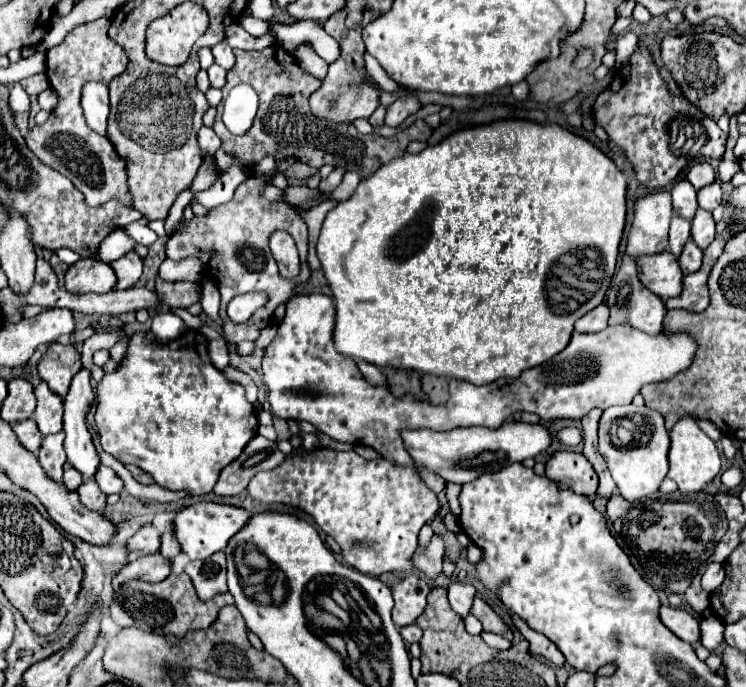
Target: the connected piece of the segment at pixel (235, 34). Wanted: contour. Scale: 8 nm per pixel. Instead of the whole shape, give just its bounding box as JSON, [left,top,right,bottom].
[224,23,274,49]

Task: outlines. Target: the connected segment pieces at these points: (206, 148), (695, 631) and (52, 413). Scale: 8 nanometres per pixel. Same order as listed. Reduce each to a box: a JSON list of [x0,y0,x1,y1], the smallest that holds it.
[[198,127,220,155],[658,605,700,645],[32,381,62,433]]

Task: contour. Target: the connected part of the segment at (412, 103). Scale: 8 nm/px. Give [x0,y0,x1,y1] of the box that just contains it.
[386,95,420,127]

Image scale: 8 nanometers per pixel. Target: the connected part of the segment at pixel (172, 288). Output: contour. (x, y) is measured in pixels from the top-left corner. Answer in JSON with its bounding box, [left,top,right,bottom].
[156,277,200,309]

